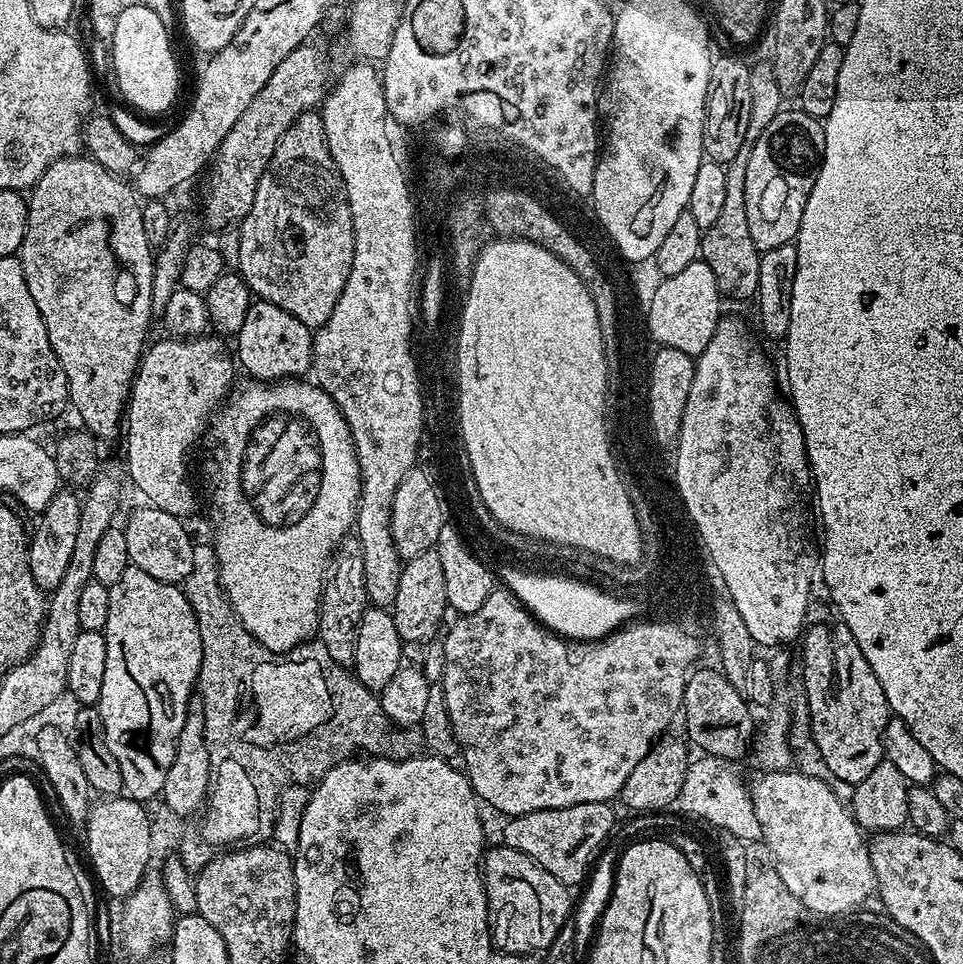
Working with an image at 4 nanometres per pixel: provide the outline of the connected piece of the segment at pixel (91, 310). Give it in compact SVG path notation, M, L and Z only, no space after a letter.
M87 155L64 156L54 162L38 178L38 182L30 190L28 202L28 225L26 238L19 250L22 274L26 274L26 286L30 286L30 294L34 294L34 302L38 302L38 314L42 314L42 322L46 322L46 334L50 334L50 346L54 346L54 354L58 362L62 362L62 370L66 370L68 383L68 398L71 411L80 415L80 420L85 429L96 437L97 441L112 440L116 435L121 435L122 421L126 416L128 397L132 395L132 381L136 378L136 370L149 343L148 322L154 318L152 310L152 283L154 282L154 248L146 240L145 227L142 226L142 200L135 187L127 184L124 176L115 176L107 172L97 160Z

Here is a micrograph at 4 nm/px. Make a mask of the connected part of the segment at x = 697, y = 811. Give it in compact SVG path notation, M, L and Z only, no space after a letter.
M697 755L689 763L686 782L682 782L682 790L678 801L678 808L737 836L741 842L759 841L760 823L758 814L754 814L752 794L747 783L744 784L736 777L737 765L731 760L723 760L717 756Z

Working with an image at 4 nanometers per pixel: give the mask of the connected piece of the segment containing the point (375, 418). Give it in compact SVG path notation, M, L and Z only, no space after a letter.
M352 62L352 65L341 74L335 77L334 83L329 87L326 97L319 109L320 117L324 123L324 133L326 134L326 142L330 154L334 158L336 168L340 172L340 177L344 180L344 189L346 190L346 198L352 206L353 215L356 217L356 266L352 270L352 278L348 282L345 289L343 300L333 312L332 320L327 319L321 328L315 329L312 337L312 367L311 375L314 377L315 383L326 394L330 394L330 398L338 406L338 410L346 418L346 422L350 426L350 434L354 442L354 450L358 458L358 466L360 467L360 497L358 498L358 506L356 507L356 518L354 521L354 536L359 540L362 546L362 562L366 562L366 594L368 595L369 605L377 608L391 609L394 598L398 598L398 578L402 561L398 550L394 546L394 534L392 533L392 507L394 506L394 494L398 490L398 486L402 482L402 478L406 478L406 474L417 467L414 462L414 454L422 451L420 439L426 432L426 425L420 421L420 404L416 391L415 376L412 376L412 359L410 359L410 344L408 341L408 333L414 327L414 304L410 300L410 282L413 277L413 253L412 253L412 228L411 217L409 215L408 199L404 193L404 185L400 181L400 172L397 172L396 164L398 163L397 149L392 149L392 140L388 137L388 124L386 119L388 116L388 107L386 106L386 98L384 97L384 81L381 73L376 72L371 63L368 62Z

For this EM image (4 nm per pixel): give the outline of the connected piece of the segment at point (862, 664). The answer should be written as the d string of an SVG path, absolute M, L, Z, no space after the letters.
M843 622L835 623L811 625L803 633L804 696L812 719L812 740L828 767L827 775L849 780L849 785L855 786L884 759L882 734L890 709L886 694L882 694L882 682L874 678L874 670L854 642L854 634Z

